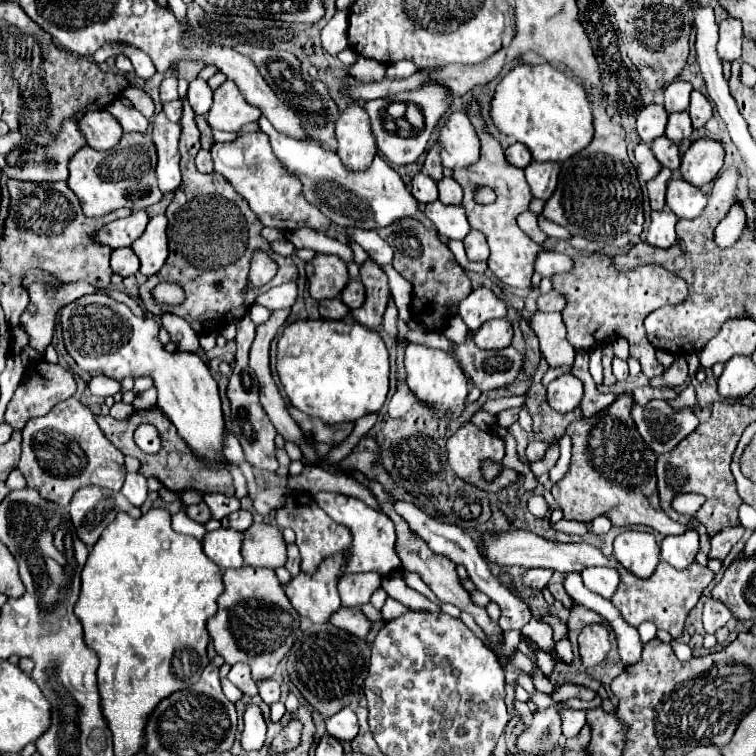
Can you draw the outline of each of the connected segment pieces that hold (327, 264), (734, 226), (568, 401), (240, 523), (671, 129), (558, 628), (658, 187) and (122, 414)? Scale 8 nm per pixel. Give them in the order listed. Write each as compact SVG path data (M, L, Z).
M317 254L311 262L305 264L305 272L309 280L309 294L315 300L337 298L349 282L347 264L337 256Z
M733 204L723 222L719 222L719 226L715 228L713 240L719 248L731 248L735 246L735 242L739 242L745 228L747 228L745 208L741 204Z
M561 374L547 386L549 406L561 414L575 410L583 398L583 382L573 374Z
M237 510L237 512L233 512L233 514L229 514L221 520L221 524L225 528L233 528L233 530L239 530L239 532L247 530L251 526L251 522L253 522L253 516L247 510Z
M675 112L675 114L669 114L669 122L667 122L667 130L665 130L665 136L673 142L679 142L679 140L685 140L689 138L693 132L693 126L691 126L691 118L689 118L689 112Z
M547 612L547 614L543 614L543 616L541 616L541 620L543 620L543 622L547 622L547 624L553 628L553 632L555 632L555 642L559 642L559 640L567 638L569 626L567 626L567 622L565 622L563 618L559 618L557 614Z
M663 168L653 180L647 182L647 190L649 190L649 202L653 210L663 210L665 206L665 190L667 190L667 182L671 180L673 172Z
M119 402L119 404L113 404L113 406L111 406L111 412L109 412L109 414L111 414L115 420L127 420L127 416L133 414L133 406Z

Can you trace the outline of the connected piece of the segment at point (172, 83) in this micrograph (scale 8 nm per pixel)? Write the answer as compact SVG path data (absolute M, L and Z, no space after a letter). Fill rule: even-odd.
M169 76L161 84L161 100L175 100L177 98L177 78Z

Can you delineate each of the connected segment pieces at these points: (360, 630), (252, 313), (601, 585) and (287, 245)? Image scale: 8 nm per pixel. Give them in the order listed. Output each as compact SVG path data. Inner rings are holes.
M341 608L339 612L331 614L329 622L335 626L335 628L341 628L341 630L347 630L349 634L355 634L359 638L365 638L365 634L369 632L371 628L371 622L363 616L363 612L359 608Z
M253 304L253 306L251 306L251 310L249 310L249 318L253 320L253 324L255 324L255 326L259 326L259 324L267 322L267 316L269 316L269 314L271 314L271 310L267 310L267 308L259 306L259 304Z
M587 568L581 572L581 578L591 592L597 592L607 600L613 598L619 584L619 574L611 568Z
M286 238L271 242L271 250L282 256L291 256L293 254L293 244Z

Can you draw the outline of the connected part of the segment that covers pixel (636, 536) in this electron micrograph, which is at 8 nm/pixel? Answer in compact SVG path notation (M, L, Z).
M625 530L613 542L613 556L639 578L649 578L659 562L659 544L653 534Z

